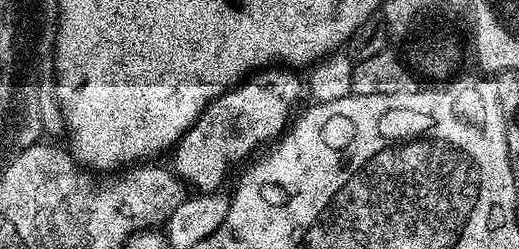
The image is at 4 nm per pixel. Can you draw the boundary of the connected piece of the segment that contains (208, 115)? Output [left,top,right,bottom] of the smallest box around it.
[174,66,305,192]

